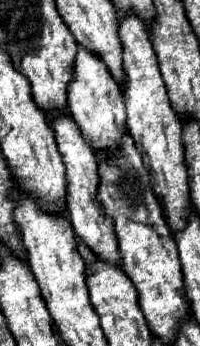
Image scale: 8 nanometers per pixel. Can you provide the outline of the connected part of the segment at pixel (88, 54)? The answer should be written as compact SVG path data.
M79 45L77 59L73 63L73 79L67 87L67 107L69 115L77 121L83 137L89 141L89 145L105 151L113 151L119 145L119 139L127 133L125 125L125 105L121 101L121 89L113 75L109 73L107 65L99 55Z

